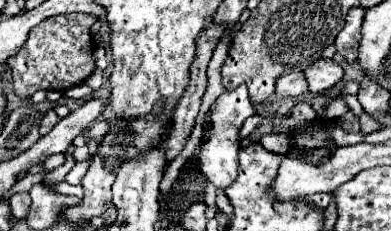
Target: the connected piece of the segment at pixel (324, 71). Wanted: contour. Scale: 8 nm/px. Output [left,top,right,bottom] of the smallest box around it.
[305,60,343,94]

